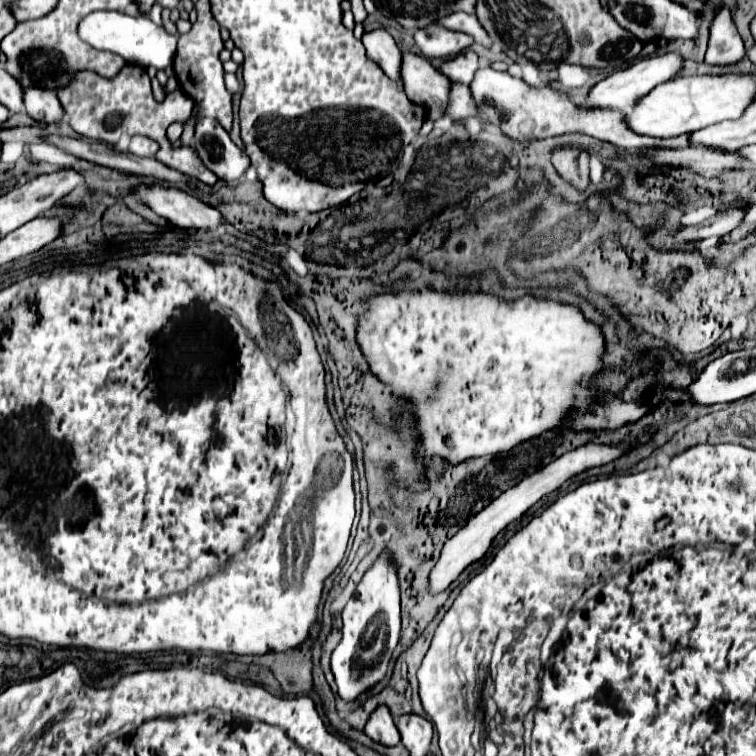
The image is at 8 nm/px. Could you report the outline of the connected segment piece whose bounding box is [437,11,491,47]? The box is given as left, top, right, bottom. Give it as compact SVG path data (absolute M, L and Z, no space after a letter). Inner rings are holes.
M451 13L447 17L441 17L437 21L441 27L445 29L451 29L451 31L463 31L463 33L469 33L477 43L485 45L485 47L491 47L491 41L489 37L485 35L485 29L479 25L477 17L475 15L469 15L469 13Z

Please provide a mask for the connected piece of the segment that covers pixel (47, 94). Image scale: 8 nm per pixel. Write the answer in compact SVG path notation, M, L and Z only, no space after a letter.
M27 87L23 89L23 103L27 113L35 121L53 123L63 117L63 109L61 109L61 103L57 101L55 91L49 91L43 87Z

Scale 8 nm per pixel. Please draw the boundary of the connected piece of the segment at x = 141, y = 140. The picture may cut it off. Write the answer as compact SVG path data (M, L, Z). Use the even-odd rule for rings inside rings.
M133 135L129 151L135 153L135 155L139 155L139 157L153 157L157 153L157 143L153 139L149 139L149 137Z

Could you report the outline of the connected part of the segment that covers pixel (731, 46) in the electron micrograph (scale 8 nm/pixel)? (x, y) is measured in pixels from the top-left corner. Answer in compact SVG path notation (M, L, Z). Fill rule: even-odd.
M723 5L715 9L715 17L709 27L709 45L705 53L705 63L727 65L727 63L737 63L743 57L745 57L743 41L735 29L731 11Z

